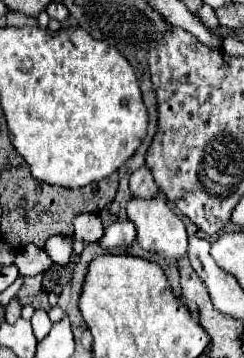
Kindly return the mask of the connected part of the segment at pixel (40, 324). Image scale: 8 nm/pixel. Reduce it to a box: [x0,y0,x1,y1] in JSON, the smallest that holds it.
[32,310,50,342]

